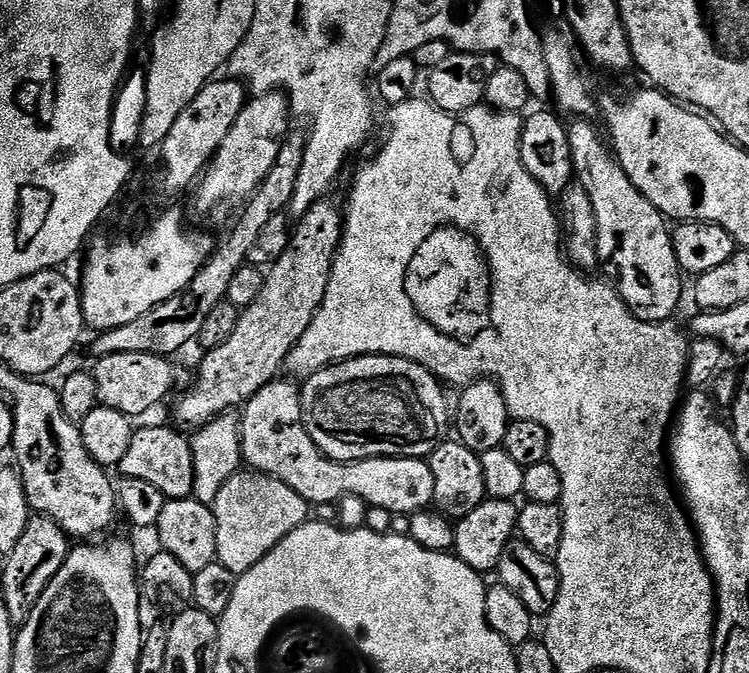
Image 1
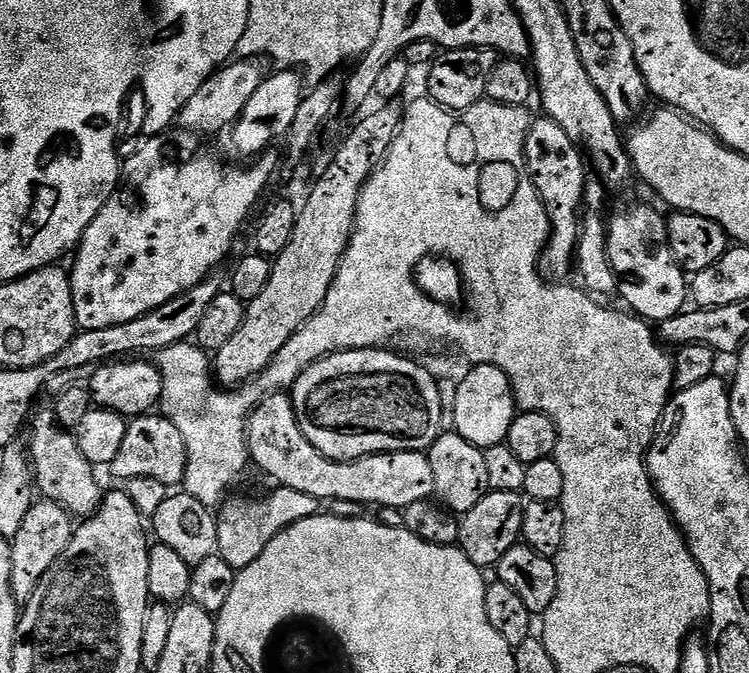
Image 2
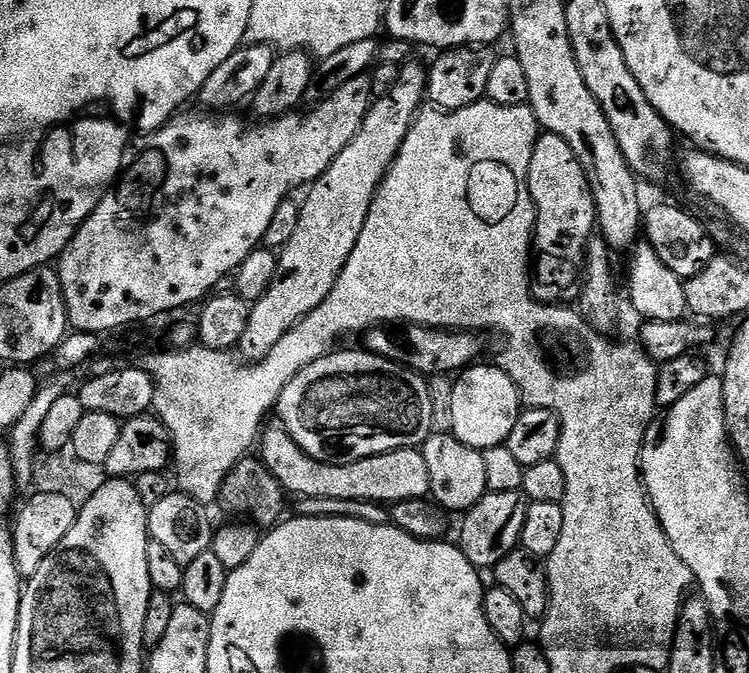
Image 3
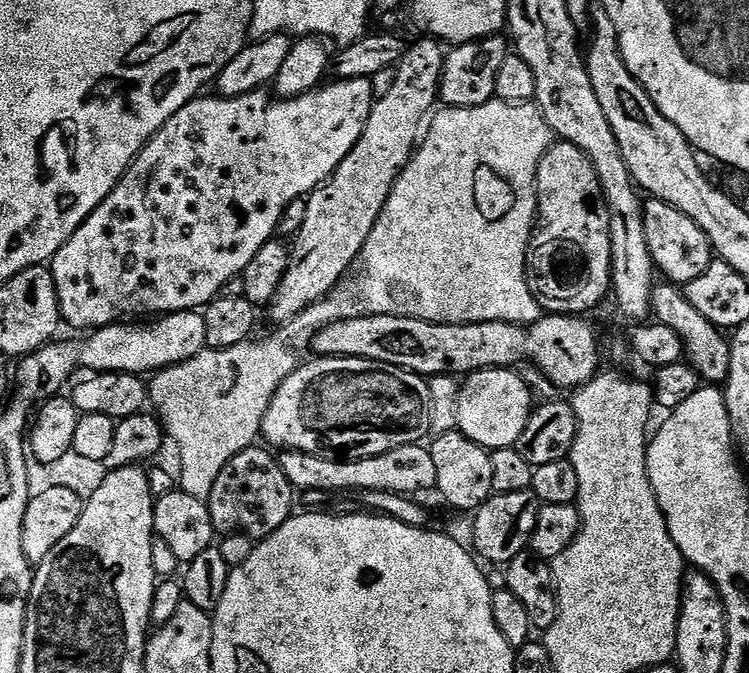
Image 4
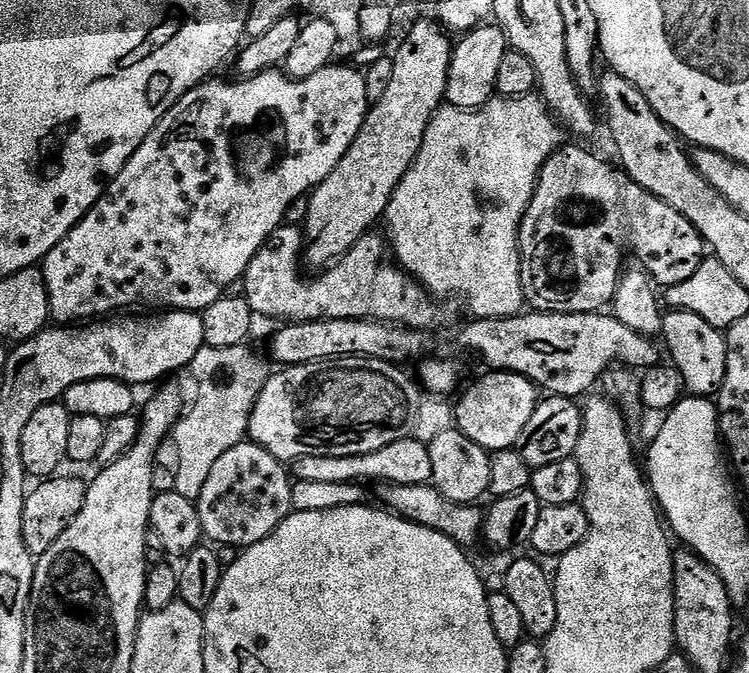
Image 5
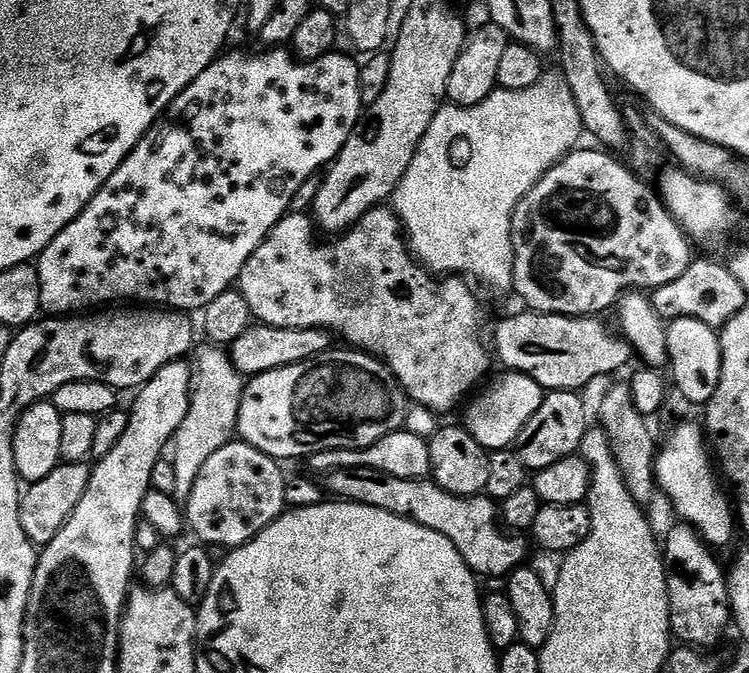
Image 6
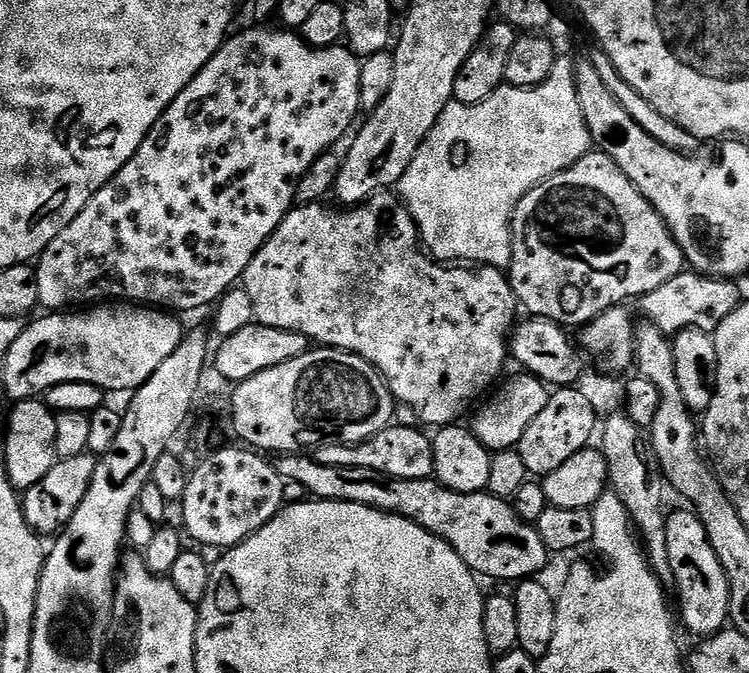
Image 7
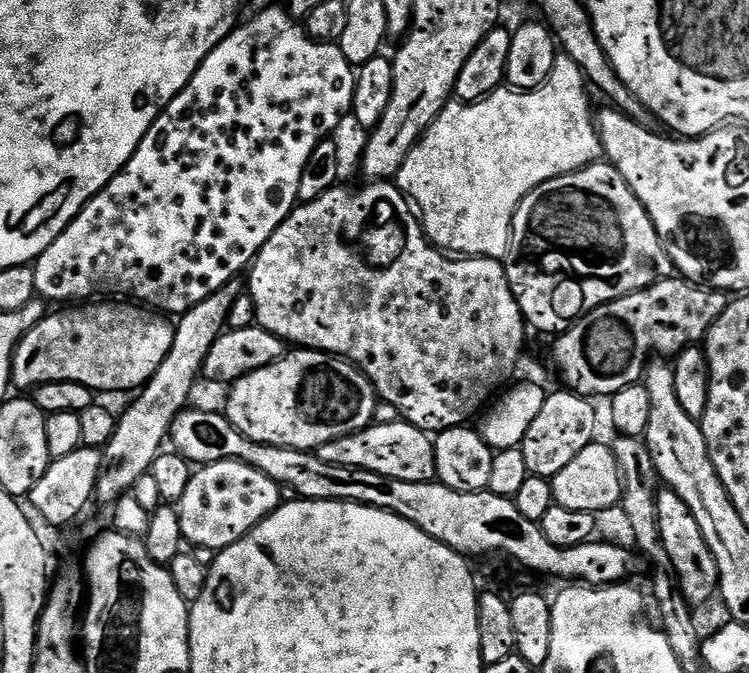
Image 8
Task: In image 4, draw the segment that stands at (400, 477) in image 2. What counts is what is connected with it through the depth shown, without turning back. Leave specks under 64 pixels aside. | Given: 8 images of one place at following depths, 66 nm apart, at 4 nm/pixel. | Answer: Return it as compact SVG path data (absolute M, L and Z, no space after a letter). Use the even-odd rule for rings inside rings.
M423 443L398 446L386 454L371 456L365 460L323 460L305 452L285 451L279 457L282 470L293 489L304 492L373 492L401 494L432 492L436 486L434 458Z

